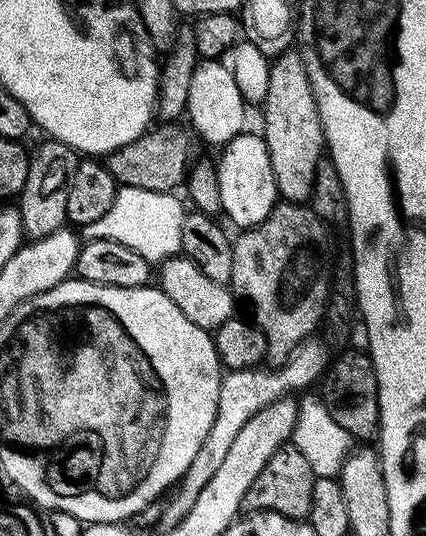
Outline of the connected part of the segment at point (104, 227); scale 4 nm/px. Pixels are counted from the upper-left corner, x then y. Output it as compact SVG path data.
M121 185L107 214L96 223L81 226L81 238L85 242L112 240L136 251L149 261L163 260L168 253L166 250L166 200L168 195L164 192Z

